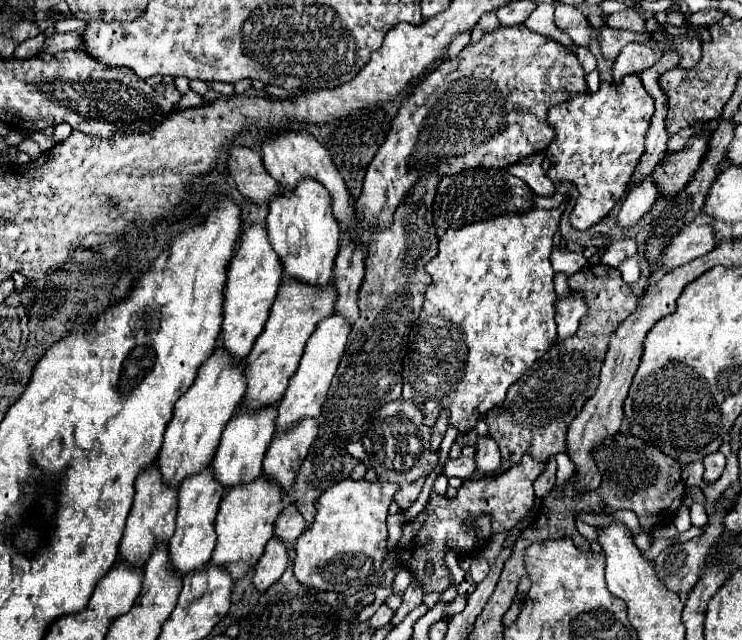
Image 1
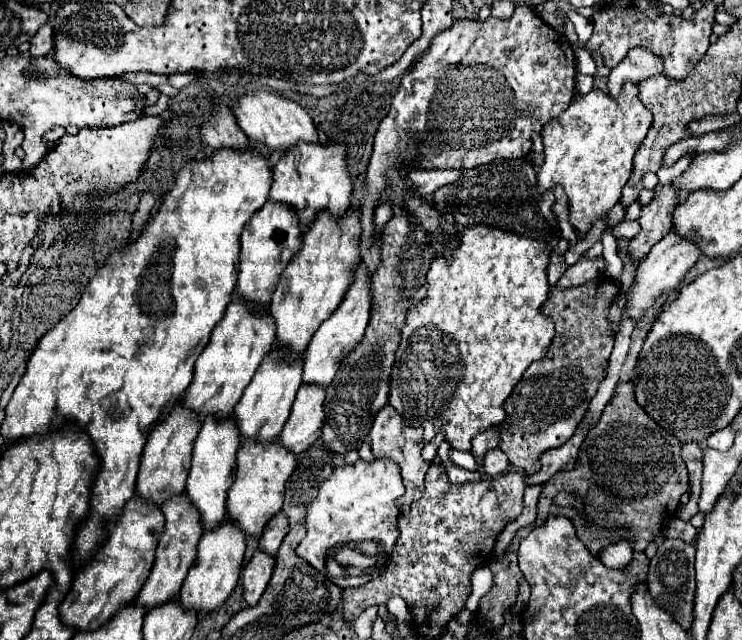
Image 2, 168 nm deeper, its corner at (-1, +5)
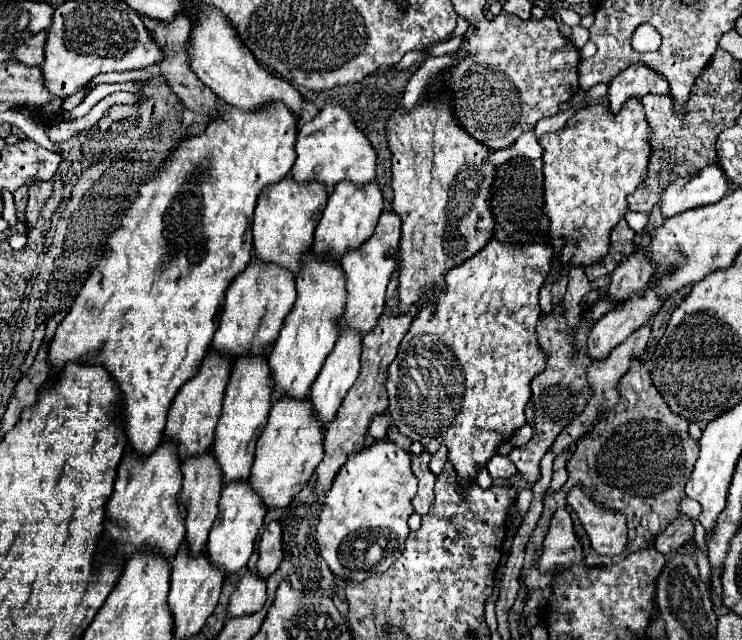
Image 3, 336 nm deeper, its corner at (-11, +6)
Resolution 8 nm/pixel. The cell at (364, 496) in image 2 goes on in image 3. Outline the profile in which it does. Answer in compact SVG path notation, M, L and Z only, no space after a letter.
M387 437L351 455L325 493L317 525L319 553L329 569L345 581L361 581L369 575L387 571L395 559L399 559L399 553L403 553L409 535L407 519L413 513L411 499L415 493L417 477L411 471L411 455L387 441Z

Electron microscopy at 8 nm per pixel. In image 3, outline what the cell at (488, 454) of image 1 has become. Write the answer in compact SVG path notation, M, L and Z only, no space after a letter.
M495 455L495 457L491 457L491 461L487 463L487 471L489 471L489 475L491 475L493 479L497 479L497 477L509 479L511 475L517 473L513 461L511 461L509 457L505 457L505 455Z

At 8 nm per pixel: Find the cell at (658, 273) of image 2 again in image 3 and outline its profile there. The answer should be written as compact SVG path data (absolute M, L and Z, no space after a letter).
M647 285L647 291L643 297L629 297L627 303L617 305L615 311L609 311L605 317L601 317L587 339L587 349L593 359L603 359L609 355L609 351L625 341L635 329L641 329L655 317L655 313L661 309L659 297L651 293L651 285Z

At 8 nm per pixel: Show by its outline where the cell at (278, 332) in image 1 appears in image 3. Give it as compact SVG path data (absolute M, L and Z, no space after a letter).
M341 181L339 185L335 185L333 193L329 195L323 217L315 229L315 241L311 247L315 257L327 259L331 255L333 259L341 259L347 251L359 249L373 235L381 211L383 211L383 197L375 183L367 183L363 189L349 181Z

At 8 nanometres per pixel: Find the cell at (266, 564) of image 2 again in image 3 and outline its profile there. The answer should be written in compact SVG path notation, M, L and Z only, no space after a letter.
M249 571L243 575L243 579L237 585L237 591L231 595L227 611L231 617L243 617L261 611L265 605L265 595L267 581L259 577L255 571Z

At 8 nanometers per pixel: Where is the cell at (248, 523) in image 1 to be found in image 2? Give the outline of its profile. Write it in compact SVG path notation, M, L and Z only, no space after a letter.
M245 440L239 448L237 454L237 472L235 472L235 482L229 488L227 496L227 514L237 520L239 528L247 536L261 536L261 530L265 524L281 512L283 506L283 492L285 492L285 482L297 468L299 456L285 450L285 446L279 444L279 440L271 442L259 442L259 440Z

